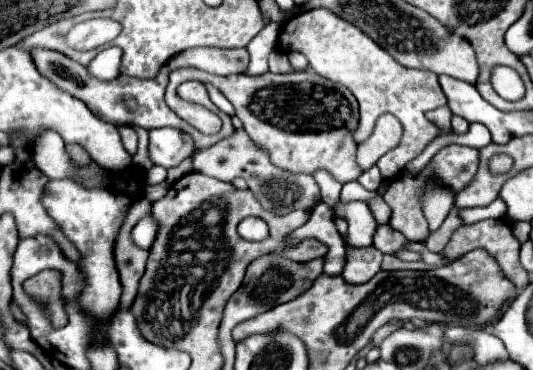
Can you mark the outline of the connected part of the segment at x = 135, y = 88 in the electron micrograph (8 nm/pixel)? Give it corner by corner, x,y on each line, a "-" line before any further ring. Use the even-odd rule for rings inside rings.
33,48
31,50
31,58
33,58
33,64
39,68
39,74
41,76
47,76
47,80
51,80
57,88
63,88
65,92
69,92
71,96
83,100
87,104
87,108
91,108
91,112
99,118
103,118
105,122
111,122
115,126
119,124
135,124
135,126
141,126
145,130
151,130
151,128
163,128
163,126
173,126
173,128
179,128
181,132
187,132
193,140
195,140
195,148
201,150
205,146
211,146
219,140
223,140
225,136
231,136
235,132
233,124
231,124
231,118
217,110
217,106
209,100
209,94
205,90
205,86
201,82
187,82
183,84
183,98
189,100
189,102
197,102
209,110
213,110
221,120
223,120
223,128
213,134
213,136
207,136
203,132
199,132
197,128
193,128
191,124
187,124
183,118
179,118
163,100
163,92
165,92
165,86
169,82
169,68
163,66
159,70
159,74
151,80
145,80
145,78
131,78
131,76
117,76
115,80
109,80
109,82
103,82
103,80
95,80
89,72
87,72
87,66
81,66
79,62
63,56
61,52
55,52
55,50
43,50
43,48

